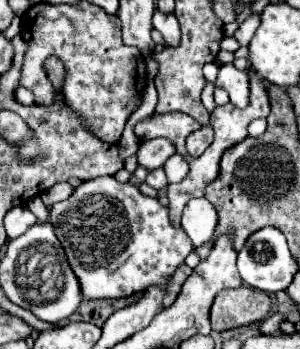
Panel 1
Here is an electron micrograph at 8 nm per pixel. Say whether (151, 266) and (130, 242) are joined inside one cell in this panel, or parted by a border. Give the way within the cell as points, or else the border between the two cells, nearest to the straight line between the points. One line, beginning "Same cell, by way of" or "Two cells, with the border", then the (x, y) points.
Same cell, by way of (142, 255)

